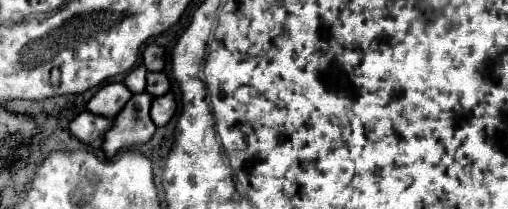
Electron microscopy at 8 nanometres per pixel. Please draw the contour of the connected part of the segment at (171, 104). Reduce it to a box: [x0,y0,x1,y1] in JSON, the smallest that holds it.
[150,92,176,126]

